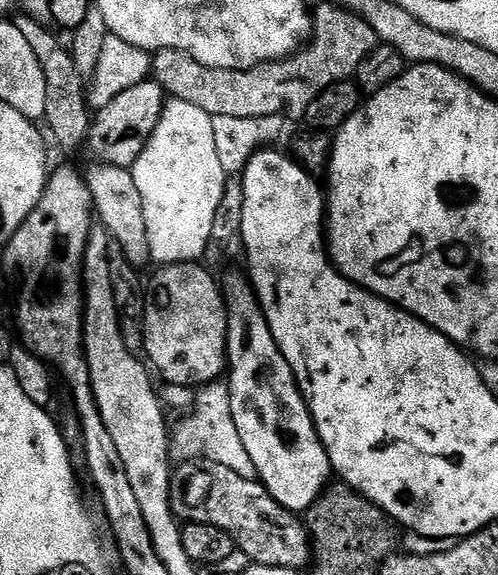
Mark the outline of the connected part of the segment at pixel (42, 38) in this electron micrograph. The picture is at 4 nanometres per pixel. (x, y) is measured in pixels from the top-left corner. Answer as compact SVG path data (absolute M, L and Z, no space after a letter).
M32 19L19 22L19 36L30 43L34 52L38 53L38 63L42 63L42 75L46 75L46 111L43 124L48 125L47 132L65 149L72 153L75 149L84 149L90 128L90 107L86 98L86 83L76 66L77 58L67 48L60 49L60 41L52 33L47 33L43 24Z

